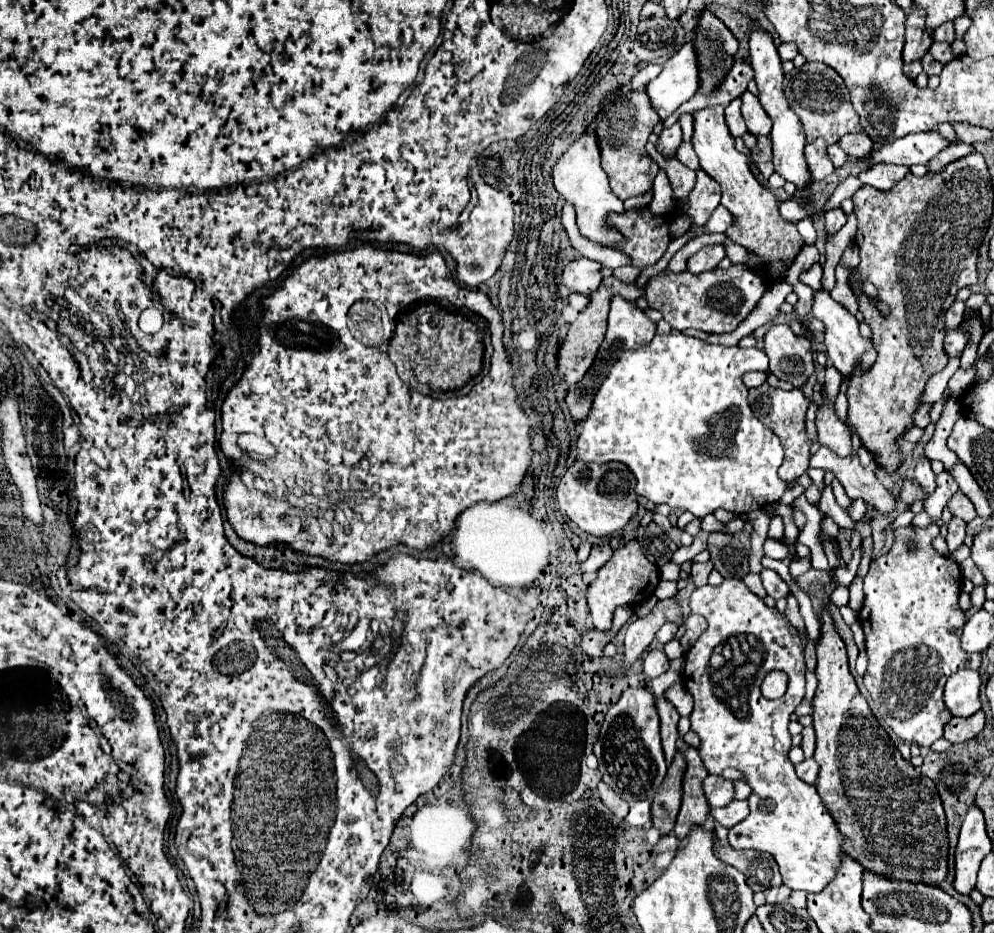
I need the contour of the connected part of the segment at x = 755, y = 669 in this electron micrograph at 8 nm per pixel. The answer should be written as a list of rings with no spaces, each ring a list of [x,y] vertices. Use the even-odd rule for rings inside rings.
[[[724,579],[718,587],[696,587],[690,595],[690,611],[706,617],[708,621],[708,629],[686,651],[684,667],[684,685],[694,697],[694,711],[690,715],[690,723],[692,731],[700,737],[698,753],[710,773],[720,775],[726,767],[734,767],[744,775],[744,781],[752,789],[748,797],[750,815],[728,831],[730,847],[770,853],[780,867],[784,885],[788,885],[790,889],[818,893],[826,887],[828,881],[834,879],[842,853],[842,837],[820,795],[816,793],[816,787],[804,785],[804,781],[796,777],[794,765],[788,761],[790,715],[804,699],[806,663],[804,647],[798,641],[798,633],[794,633],[794,627],[790,625],[790,621],[786,621],[784,613],[780,613],[776,607],[768,607],[744,585],[742,579]],[[774,669],[788,673],[788,691],[780,699],[766,699],[760,693],[760,683],[766,673]]]

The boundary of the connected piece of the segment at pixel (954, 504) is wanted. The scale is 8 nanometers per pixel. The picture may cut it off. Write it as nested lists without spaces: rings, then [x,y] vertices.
[[[956,491],[956,493],[954,493],[954,497],[948,501],[948,509],[950,509],[950,513],[952,513],[954,517],[964,519],[966,523],[976,517],[974,505],[970,505],[970,499],[968,499],[962,491]]]

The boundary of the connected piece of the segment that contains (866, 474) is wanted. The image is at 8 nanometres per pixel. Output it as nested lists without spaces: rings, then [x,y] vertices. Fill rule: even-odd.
[[[820,447],[810,459],[810,467],[834,471],[836,479],[844,485],[848,497],[852,497],[852,499],[862,497],[866,503],[874,505],[874,509],[884,515],[888,515],[896,505],[896,499],[878,481],[876,473],[874,473],[874,465],[862,467],[856,455],[842,459],[836,453],[832,453],[830,449]]]

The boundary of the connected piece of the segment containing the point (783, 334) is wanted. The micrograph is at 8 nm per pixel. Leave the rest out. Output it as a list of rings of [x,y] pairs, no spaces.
[[[774,325],[764,335],[764,351],[770,357],[770,371],[782,381],[800,387],[814,371],[812,343],[794,335],[788,325]]]

